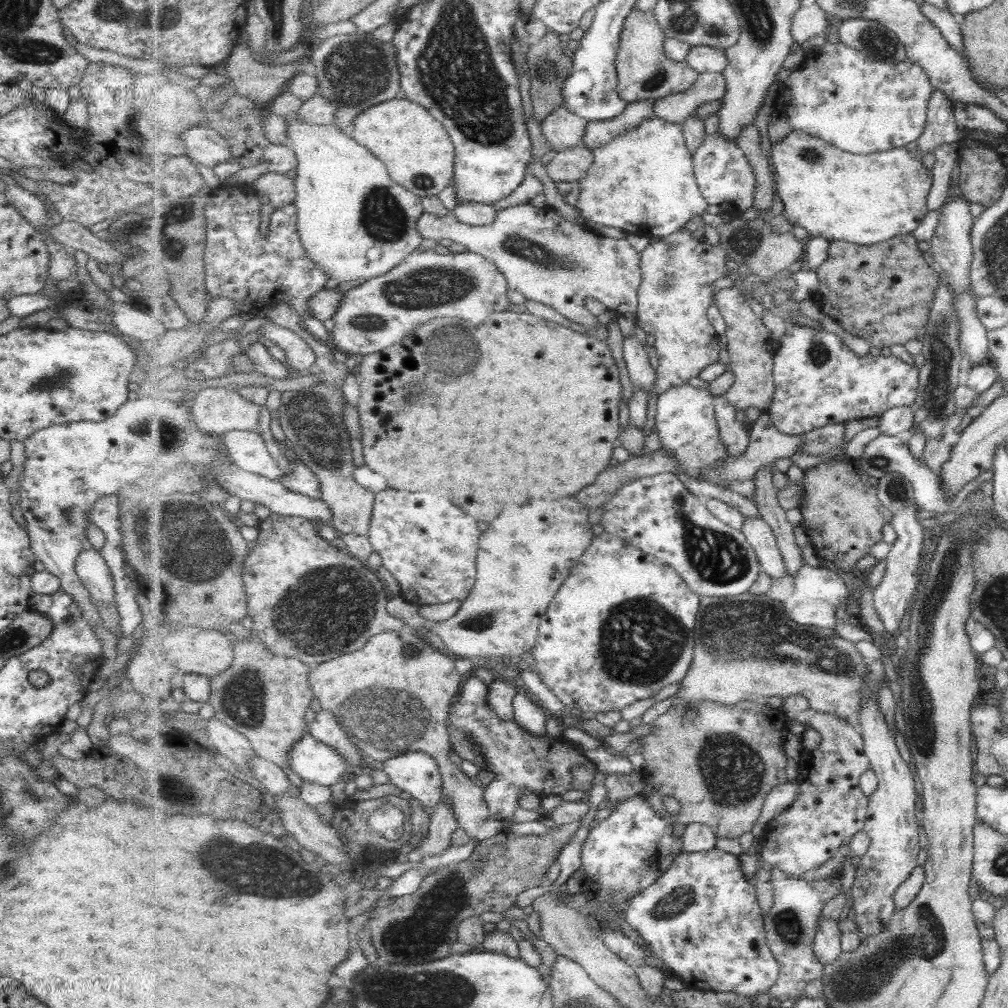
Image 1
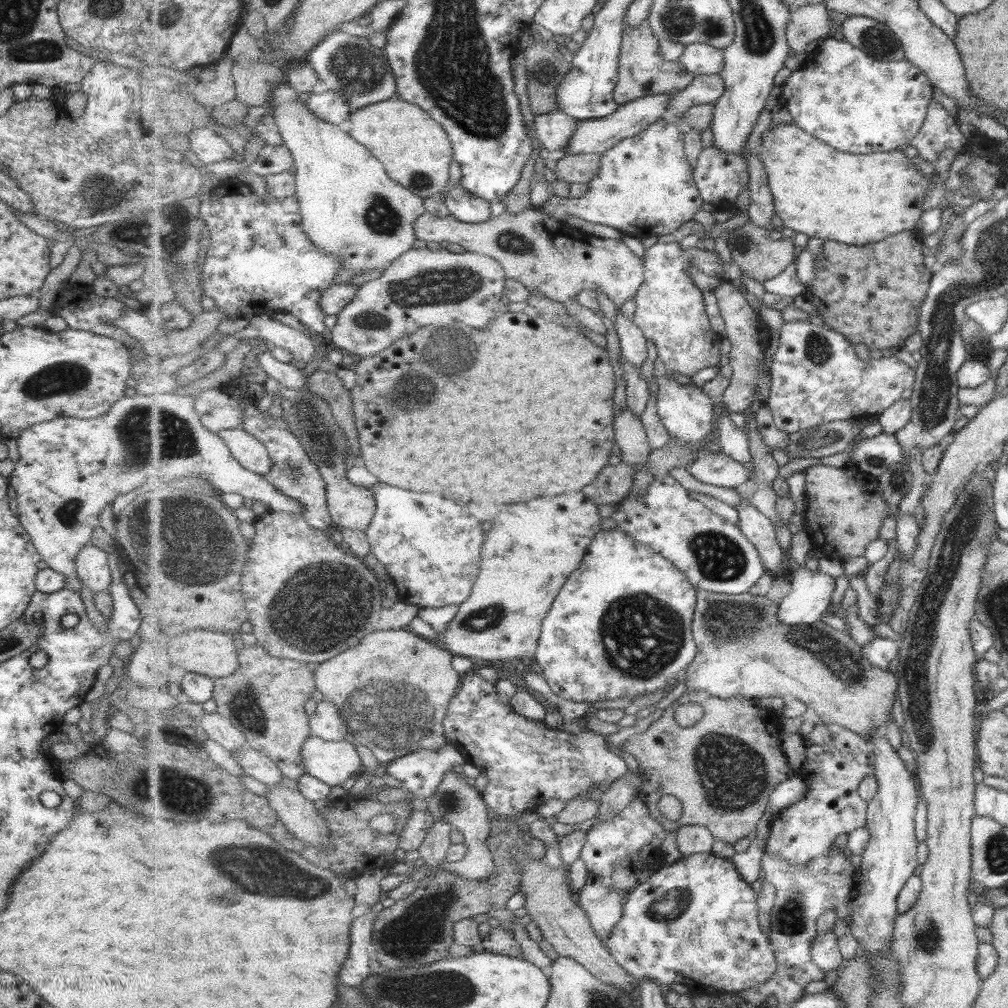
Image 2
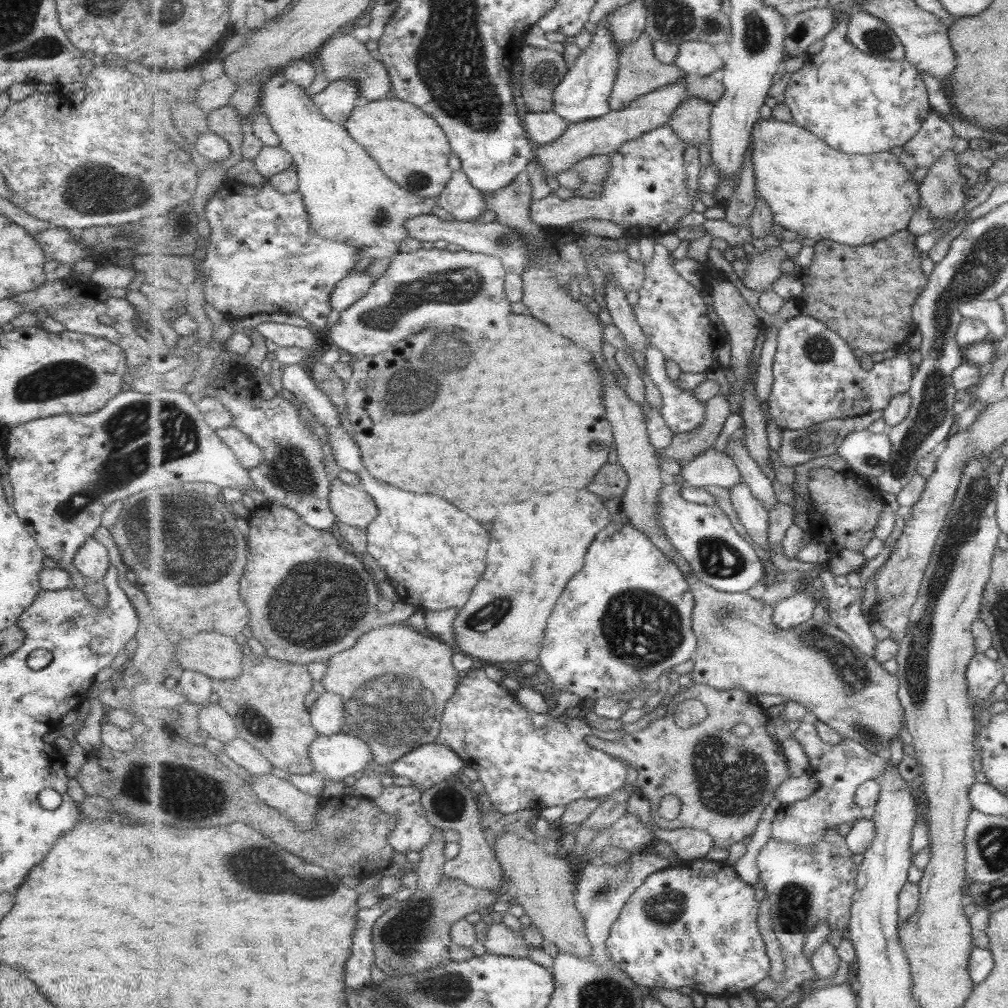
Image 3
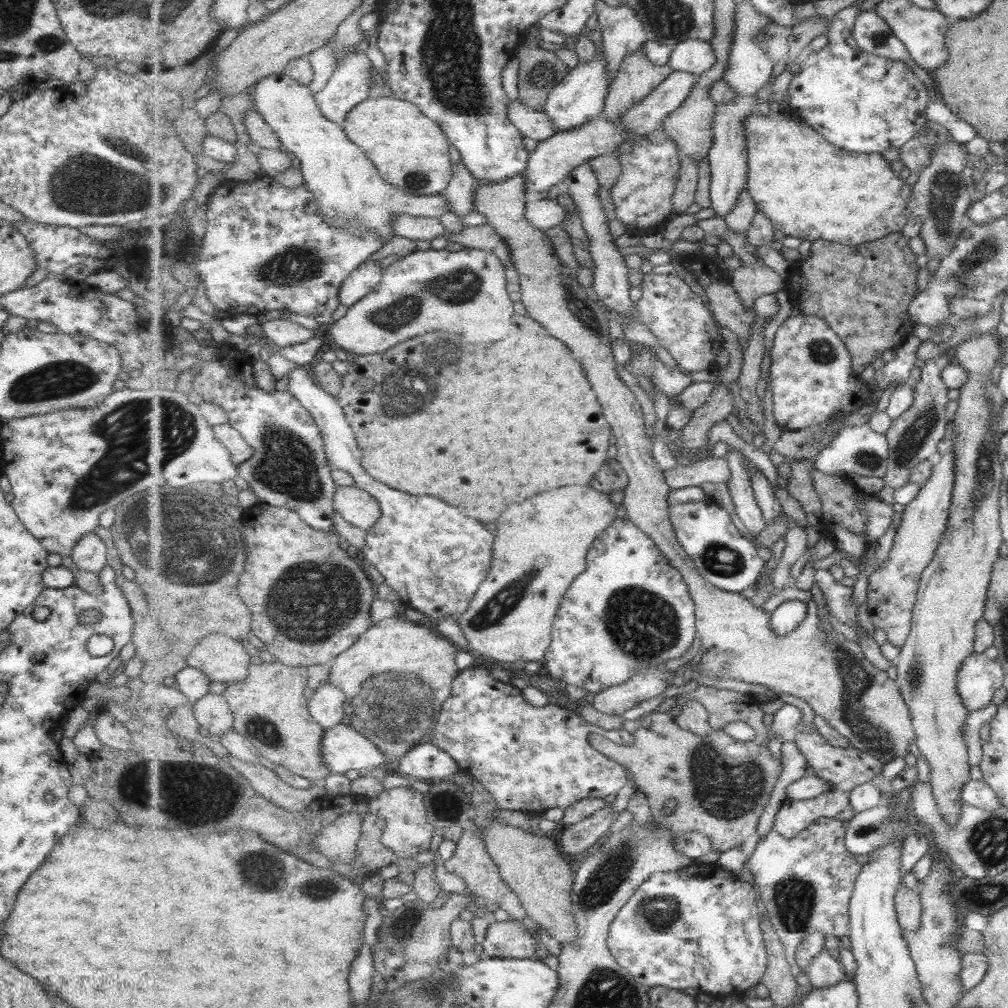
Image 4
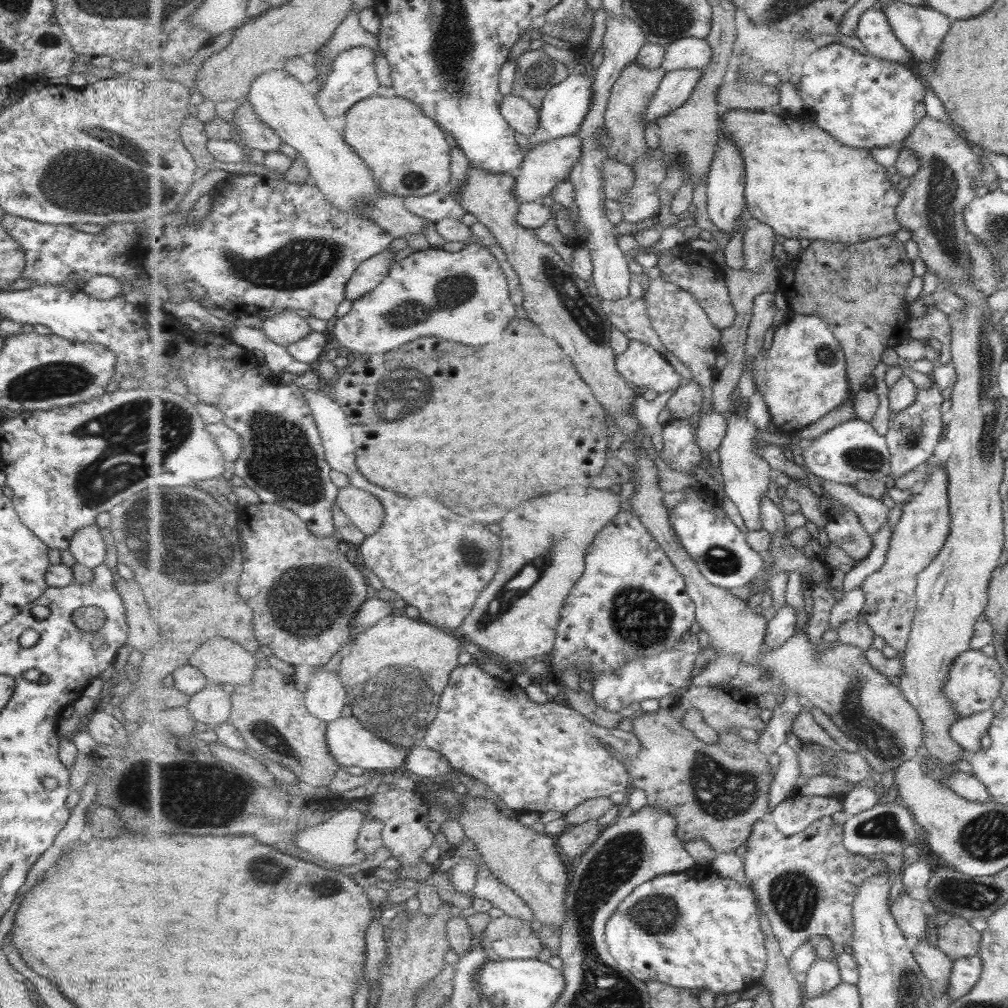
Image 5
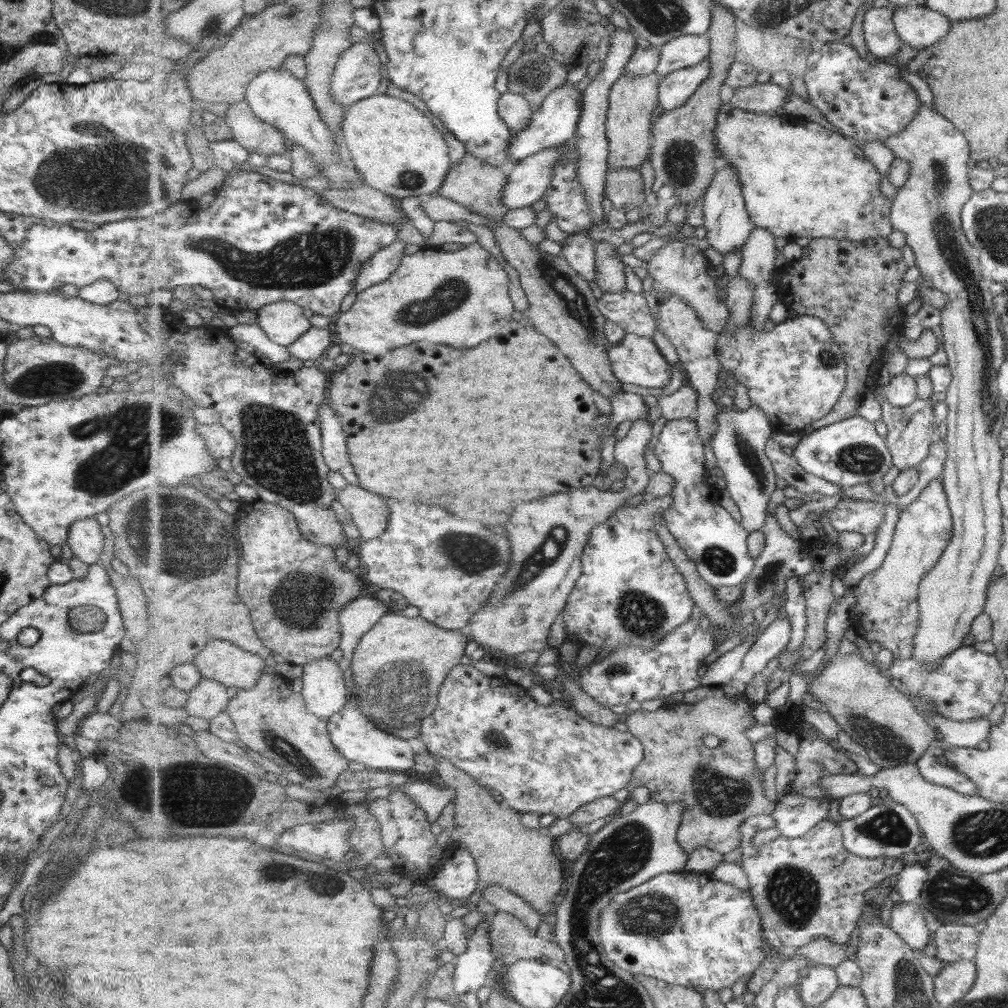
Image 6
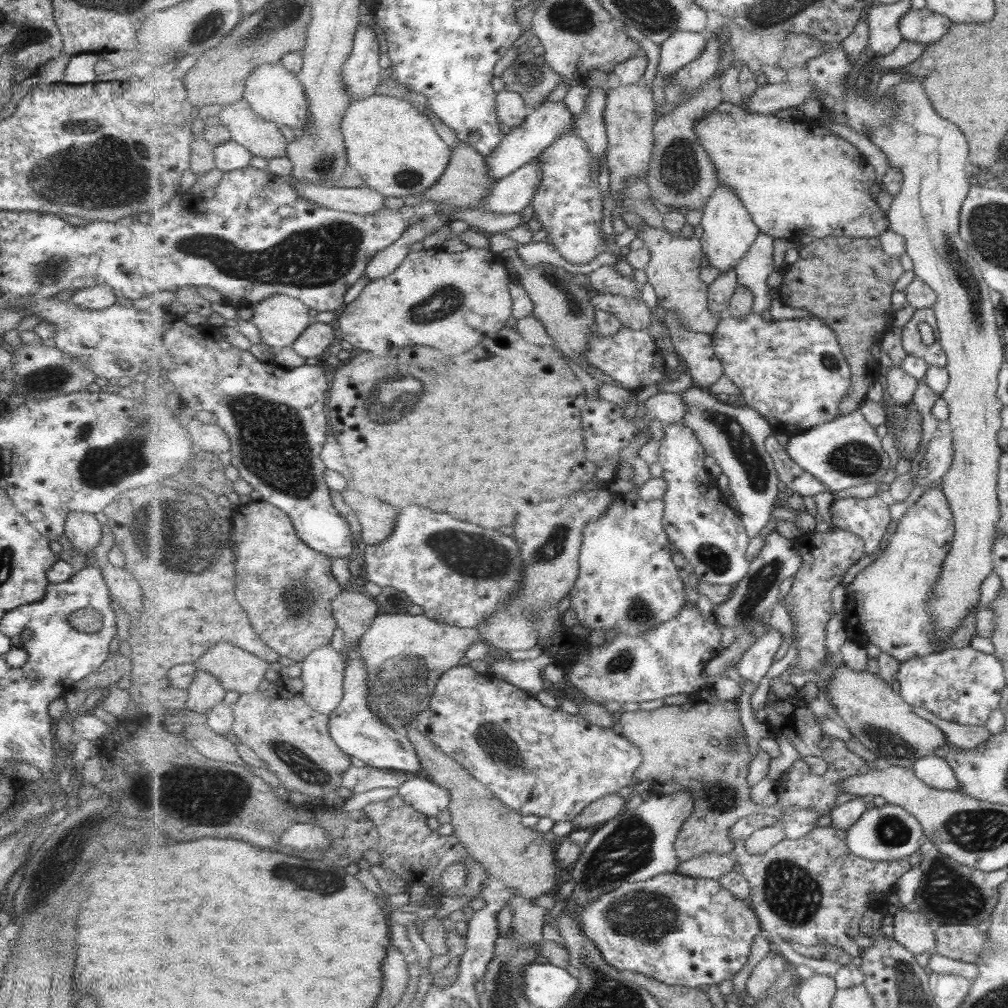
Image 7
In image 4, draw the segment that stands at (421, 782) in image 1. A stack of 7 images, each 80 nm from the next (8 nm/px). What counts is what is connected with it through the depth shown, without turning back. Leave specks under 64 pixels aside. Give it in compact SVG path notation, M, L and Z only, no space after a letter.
M421 743L414 746L405 756L397 761L395 767L399 774L406 778L415 778L421 781L449 780L461 768L457 761L442 748L431 743Z

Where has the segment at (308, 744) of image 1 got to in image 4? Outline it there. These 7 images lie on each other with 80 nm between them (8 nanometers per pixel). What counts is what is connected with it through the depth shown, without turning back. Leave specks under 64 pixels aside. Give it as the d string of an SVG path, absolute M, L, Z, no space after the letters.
M347 722L324 731L322 755L330 768L330 774L345 774L349 770L367 773L372 768L385 768L389 771L395 767L388 762L377 743Z

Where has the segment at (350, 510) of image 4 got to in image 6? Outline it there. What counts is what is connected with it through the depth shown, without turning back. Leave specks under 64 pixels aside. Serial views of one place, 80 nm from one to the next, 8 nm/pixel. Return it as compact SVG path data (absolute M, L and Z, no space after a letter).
M355 485L339 491L337 495L343 506L351 511L363 542L384 536L392 516L386 498Z

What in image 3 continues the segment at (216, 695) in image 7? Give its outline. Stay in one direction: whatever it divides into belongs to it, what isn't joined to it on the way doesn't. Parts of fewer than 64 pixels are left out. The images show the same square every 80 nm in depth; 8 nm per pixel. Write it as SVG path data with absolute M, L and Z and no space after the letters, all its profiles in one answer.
M204 703L200 710L200 728L205 730L211 738L215 738L224 745L239 737L239 731L234 718L217 703Z

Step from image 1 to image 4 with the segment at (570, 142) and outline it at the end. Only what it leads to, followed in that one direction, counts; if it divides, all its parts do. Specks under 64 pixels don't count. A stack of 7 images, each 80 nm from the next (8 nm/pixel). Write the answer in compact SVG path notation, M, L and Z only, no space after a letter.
M521 99L509 103L508 117L525 137L538 143L559 133L556 124L544 110L534 109Z

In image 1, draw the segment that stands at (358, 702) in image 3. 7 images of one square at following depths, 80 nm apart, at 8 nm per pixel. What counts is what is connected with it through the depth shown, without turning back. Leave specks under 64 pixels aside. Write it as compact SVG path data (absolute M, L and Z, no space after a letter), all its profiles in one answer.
M408 629L399 632L384 632L371 637L361 650L344 654L339 658L313 666L310 682L321 708L330 710L351 736L362 758L371 756L384 762L402 754L423 751L436 758L442 772L442 797L450 796L457 821L469 838L478 843L494 838L508 830L504 821L491 815L485 800L485 787L475 778L466 776L453 753L448 718L452 703L459 696L464 676L455 670L454 658L434 648L424 636Z

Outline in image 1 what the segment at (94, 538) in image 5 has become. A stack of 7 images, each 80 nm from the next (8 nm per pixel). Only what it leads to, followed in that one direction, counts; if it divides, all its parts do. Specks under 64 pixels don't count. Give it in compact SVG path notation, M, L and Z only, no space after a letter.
M83 549L75 559L74 571L96 607L103 603L113 604L112 574L100 551Z

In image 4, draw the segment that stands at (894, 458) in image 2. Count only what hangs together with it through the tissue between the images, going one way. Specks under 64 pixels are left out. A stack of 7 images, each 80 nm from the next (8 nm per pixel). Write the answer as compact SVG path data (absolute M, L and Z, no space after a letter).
M867 424L843 427L836 437L814 456L815 470L825 475L837 477L880 477L883 479L887 473L888 459L890 458L890 444L886 433L879 434Z

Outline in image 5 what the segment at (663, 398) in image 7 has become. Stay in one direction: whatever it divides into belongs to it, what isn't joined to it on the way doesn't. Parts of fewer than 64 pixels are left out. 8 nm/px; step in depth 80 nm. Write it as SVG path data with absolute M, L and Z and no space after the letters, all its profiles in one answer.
M686 382L678 388L666 408L672 414L672 418L689 419L700 413L705 399L705 390L700 384Z

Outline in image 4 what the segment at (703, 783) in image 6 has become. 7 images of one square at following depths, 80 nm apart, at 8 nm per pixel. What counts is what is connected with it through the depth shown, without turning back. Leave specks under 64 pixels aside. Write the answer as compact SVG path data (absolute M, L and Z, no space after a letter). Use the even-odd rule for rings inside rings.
M699 685L695 692L677 695L676 705L670 711L664 713L655 711L641 717L640 726L633 732L632 744L619 745L594 733L591 736L591 743L597 750L608 755L615 762L621 763L628 770L635 789L646 793L649 810L657 824L673 834L685 834L689 831L704 833L713 842L714 849L723 853L740 847L749 836L758 833L761 816L783 772L781 758L775 759L769 752L770 738L767 738L767 726L763 722L765 714L759 703L756 697L750 694ZM690 700L702 702L709 711L710 725L714 728L711 734L701 736L678 726L676 716L681 711L681 705ZM735 720L743 721L755 730L755 738L752 741L737 741L723 732L725 724ZM670 800L676 800L675 814L665 812Z

